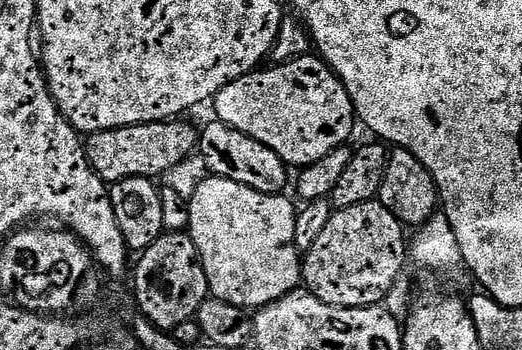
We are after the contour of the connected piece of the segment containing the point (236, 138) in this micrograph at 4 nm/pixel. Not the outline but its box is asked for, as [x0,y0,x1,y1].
[197,122,288,196]

